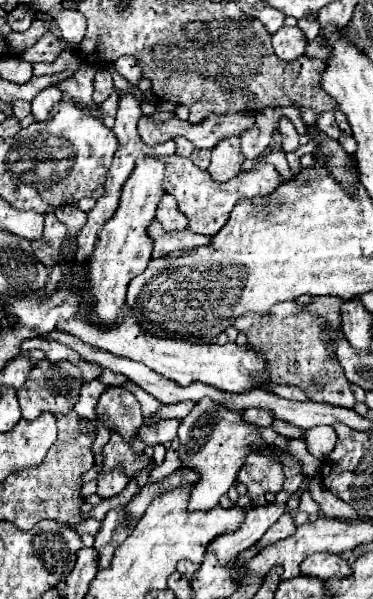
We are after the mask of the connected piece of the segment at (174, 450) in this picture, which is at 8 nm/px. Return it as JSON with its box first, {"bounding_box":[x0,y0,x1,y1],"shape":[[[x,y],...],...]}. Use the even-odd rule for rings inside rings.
{"bounding_box":[148,438,180,484],"shape":[[[176,438],[176,440],[172,440],[172,446],[168,448],[164,462],[150,472],[148,482],[154,484],[154,482],[158,482],[158,480],[164,480],[164,478],[168,478],[172,472],[176,472],[178,468],[180,468],[180,460],[178,460],[178,438]]]}

